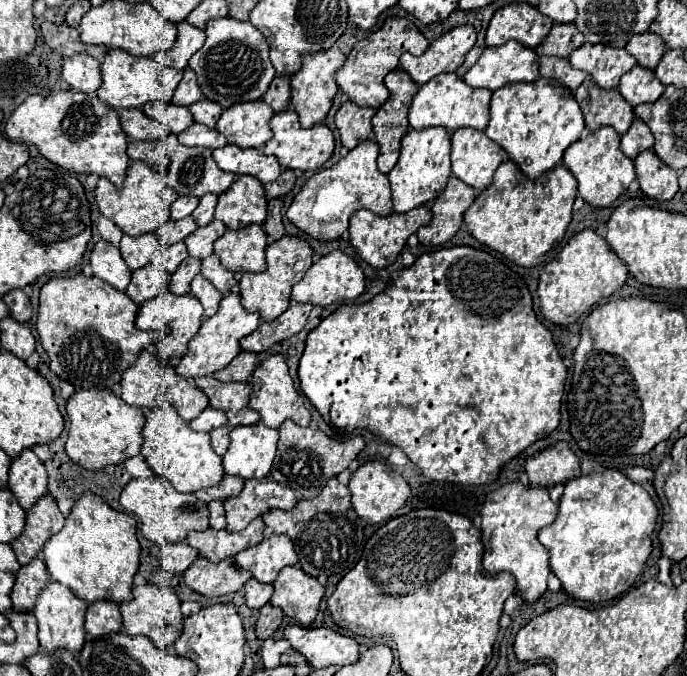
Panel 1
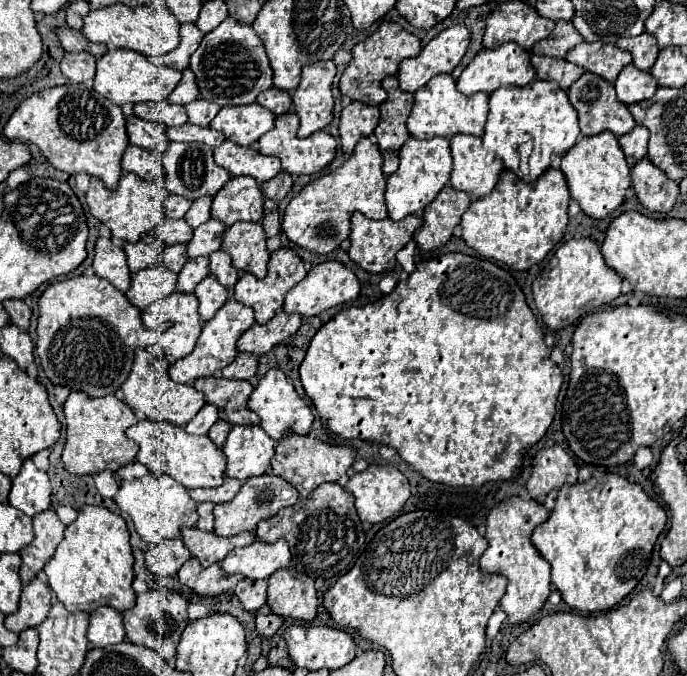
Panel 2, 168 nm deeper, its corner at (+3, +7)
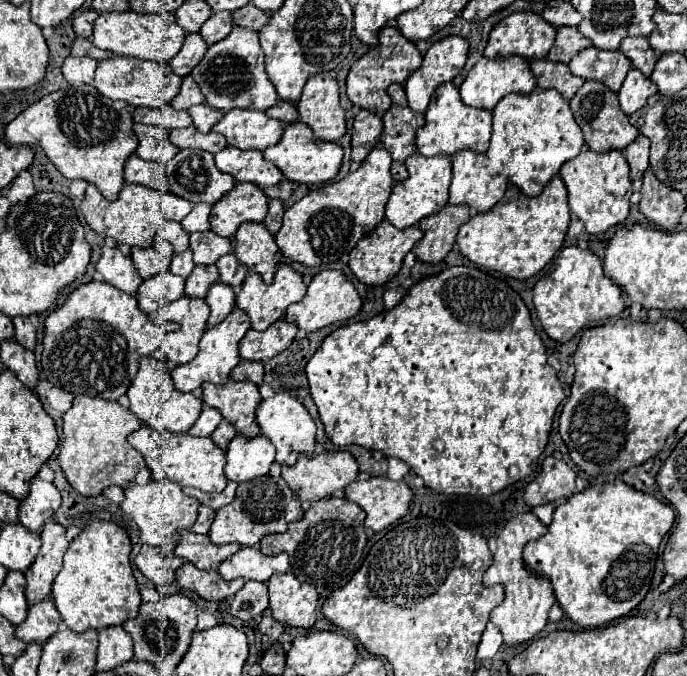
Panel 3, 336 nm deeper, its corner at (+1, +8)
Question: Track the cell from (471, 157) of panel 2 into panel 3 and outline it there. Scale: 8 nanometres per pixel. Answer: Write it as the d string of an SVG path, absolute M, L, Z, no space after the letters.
M470 149L452 157L452 185L450 205L470 205L478 213L490 211L506 193L506 177L500 177L490 165L486 155L472 153Z

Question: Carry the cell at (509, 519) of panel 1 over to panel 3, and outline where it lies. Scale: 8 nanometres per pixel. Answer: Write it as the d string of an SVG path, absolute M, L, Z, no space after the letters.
M522 513L522 515L514 517L512 521L508 521L496 539L498 549L494 553L492 565L484 573L486 587L498 585L498 583L504 585L504 593L506 593L504 603L490 613L490 621L500 629L500 633L504 637L504 645L508 645L508 647L536 639L538 633L548 623L548 611L556 603L556 597L552 593L552 585L548 585L548 581L544 581L542 577L536 577L534 573L530 573L528 569L524 569L524 563L522 563L524 545L534 541L536 537L546 535L546 529L548 527L544 527L534 513Z

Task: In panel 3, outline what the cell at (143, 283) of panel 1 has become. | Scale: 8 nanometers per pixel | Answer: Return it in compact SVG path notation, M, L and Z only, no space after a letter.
M164 271L156 277L142 281L136 299L138 299L138 307L146 315L152 315L164 309L166 305L170 305L172 301L180 299L182 295L184 295L184 279L176 277L170 271Z

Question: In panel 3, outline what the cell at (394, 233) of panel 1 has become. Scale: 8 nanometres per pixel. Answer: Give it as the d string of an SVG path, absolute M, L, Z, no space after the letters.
M382 221L378 225L378 229L374 229L370 235L366 235L364 239L358 241L358 245L352 249L350 253L350 263L348 267L352 269L352 273L358 277L360 283L364 285L384 285L388 283L394 275L398 275L404 257L410 253L410 249L414 247L414 243L422 239L422 231L418 227L408 227L408 229L396 229L394 225L390 225L388 221Z

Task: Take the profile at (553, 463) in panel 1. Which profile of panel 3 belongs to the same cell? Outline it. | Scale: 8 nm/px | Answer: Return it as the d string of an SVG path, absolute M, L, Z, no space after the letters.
M546 457L540 475L532 483L528 483L524 491L524 501L528 503L528 507L538 507L564 499L574 491L574 481L576 473L564 461Z

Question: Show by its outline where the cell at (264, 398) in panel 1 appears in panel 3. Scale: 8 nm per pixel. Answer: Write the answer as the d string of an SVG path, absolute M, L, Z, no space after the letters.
M278 391L272 399L266 399L260 403L260 409L256 411L256 421L262 429L262 435L268 437L274 447L276 447L276 463L280 465L294 465L300 455L310 457L314 453L314 435L316 435L316 425L304 405L294 399L288 391Z

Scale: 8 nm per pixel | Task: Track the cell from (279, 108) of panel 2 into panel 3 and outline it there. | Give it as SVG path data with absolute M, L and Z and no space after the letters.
M278 101L272 109L266 111L266 115L272 119L278 119L282 123L294 123L298 119L296 107L292 103L286 103L286 101Z

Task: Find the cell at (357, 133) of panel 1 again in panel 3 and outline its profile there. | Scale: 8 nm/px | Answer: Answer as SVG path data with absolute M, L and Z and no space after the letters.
M360 111L354 117L354 135L352 135L352 161L362 163L366 155L380 143L382 119L372 111Z

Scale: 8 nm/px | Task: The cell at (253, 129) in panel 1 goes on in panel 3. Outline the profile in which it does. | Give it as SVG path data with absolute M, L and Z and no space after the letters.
M234 109L224 113L224 117L212 127L212 131L226 137L228 145L238 149L258 149L264 151L270 145L276 145L282 139L284 125L276 119L270 119L262 111Z

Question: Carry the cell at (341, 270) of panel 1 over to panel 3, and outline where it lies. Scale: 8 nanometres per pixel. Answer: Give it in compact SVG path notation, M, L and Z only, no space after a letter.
M326 269L326 271L320 271L312 283L308 285L308 293L302 301L298 303L292 303L288 309L286 309L286 321L288 323L294 323L296 327L304 329L306 333L314 333L314 331L320 331L332 323L338 323L338 321L346 321L346 319L352 319L354 315L358 315L362 307L362 301L360 301L360 295L356 293L354 285L346 279L346 275L342 271L332 271L332 269Z

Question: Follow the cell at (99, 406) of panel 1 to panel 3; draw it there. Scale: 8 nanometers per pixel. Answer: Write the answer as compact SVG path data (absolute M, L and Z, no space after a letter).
M76 395L72 407L62 417L62 447L58 463L68 483L84 497L96 497L106 487L122 487L126 481L134 481L134 475L146 467L142 455L130 447L126 437L140 429L142 421L124 409L118 401L106 401L100 397Z

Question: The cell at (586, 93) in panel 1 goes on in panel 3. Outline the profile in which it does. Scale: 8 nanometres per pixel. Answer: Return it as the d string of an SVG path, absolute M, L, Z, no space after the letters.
M586 81L578 93L570 99L570 109L574 113L576 123L580 125L582 133L584 133L584 141L588 145L588 149L596 151L596 153L608 153L608 151L622 151L626 149L640 133L636 127L630 125L628 115L622 113L620 105L618 105L618 97L616 93L612 93L604 83L596 83L596 81Z

